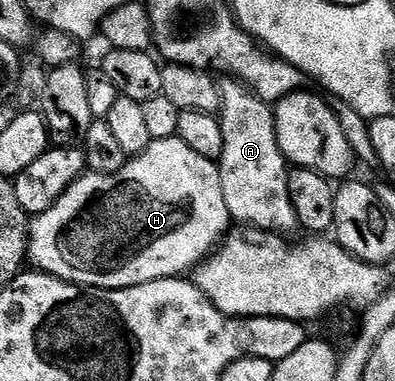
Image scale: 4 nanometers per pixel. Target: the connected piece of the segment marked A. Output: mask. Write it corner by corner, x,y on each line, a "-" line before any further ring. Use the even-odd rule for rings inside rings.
225,80
219,86
221,108
219,121
223,134
223,152
219,159
223,200
227,200
227,212
234,223
254,230
268,230
274,234
289,236
298,229
295,208
291,208
291,196
287,192
290,167
277,139
277,119
275,110
268,102
258,98
252,90
236,80

